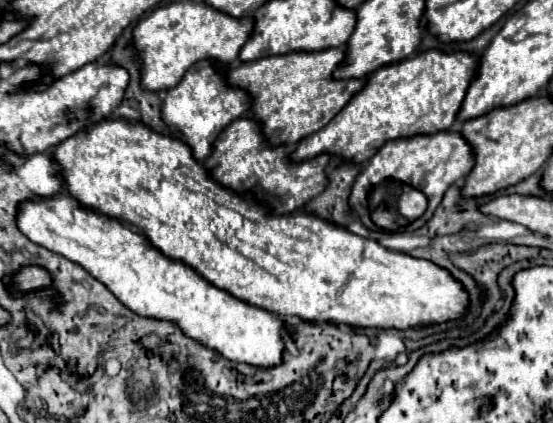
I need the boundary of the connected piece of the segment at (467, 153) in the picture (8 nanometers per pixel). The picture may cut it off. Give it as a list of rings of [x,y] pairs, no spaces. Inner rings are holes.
[[[442,131],[442,133],[434,133],[434,135],[414,135],[414,137],[394,139],[390,145],[384,145],[382,149],[378,149],[378,153],[358,173],[354,187],[352,187],[352,195],[350,195],[350,207],[360,215],[360,219],[364,221],[366,227],[374,229],[374,223],[368,213],[368,187],[372,187],[372,183],[392,177],[392,179],[412,185],[414,189],[422,191],[428,197],[430,203],[428,203],[426,215],[422,215],[422,219],[418,219],[418,221],[414,221],[414,225],[410,225],[410,229],[418,229],[432,217],[432,213],[438,207],[438,203],[442,201],[446,189],[452,183],[456,183],[458,179],[462,179],[464,175],[468,175],[472,171],[474,163],[476,163],[474,149],[464,139],[464,135],[458,131]]]

